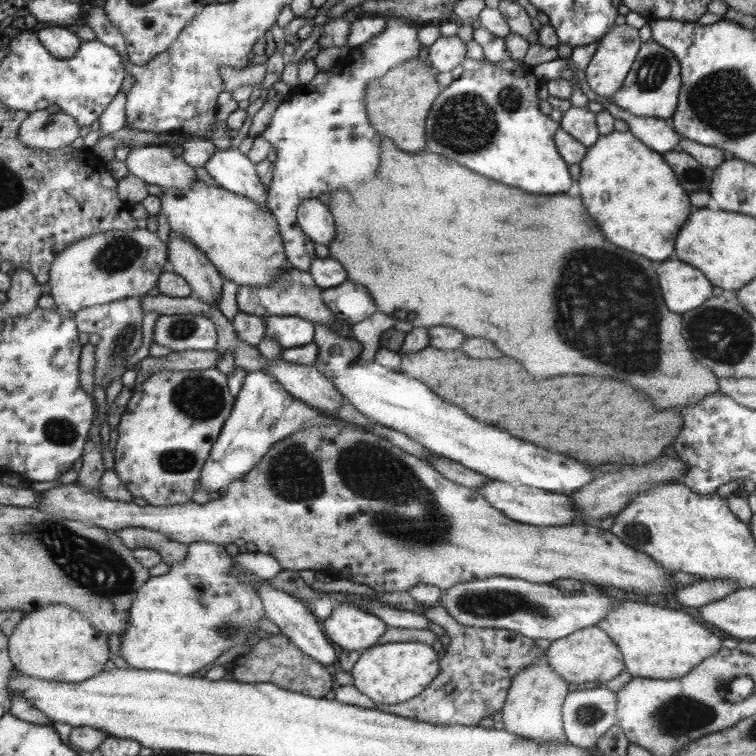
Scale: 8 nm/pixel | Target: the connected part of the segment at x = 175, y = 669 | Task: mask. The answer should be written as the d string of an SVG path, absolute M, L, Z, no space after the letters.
M211 542L190 543L188 545L187 558L183 562L172 566L170 572L164 576L151 576L151 578L144 583L144 586L139 588L139 592L135 595L135 600L131 606L131 618L127 632L120 636L121 644L119 657L124 658L133 669L139 671L169 672L183 677L186 675L194 676L194 672L198 672L200 668L212 664L212 662L214 662L214 660L216 660L224 650L233 648L233 646L238 644L245 646L244 640L250 638L250 632L254 632L258 620L264 616L263 599L259 593L256 592L256 589L252 587L252 584L249 585L246 581L243 582L236 577L235 574L230 572L232 566L231 557L228 555L224 545L214 544Z

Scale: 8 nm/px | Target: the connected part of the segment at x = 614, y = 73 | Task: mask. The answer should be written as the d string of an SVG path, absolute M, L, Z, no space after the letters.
M625 23L611 28L608 34L599 39L597 43L598 47L596 47L594 55L592 55L591 61L584 69L586 82L597 95L611 97L623 87L627 75L635 64L636 54L639 54L638 50L643 46L643 42L640 40L638 28Z

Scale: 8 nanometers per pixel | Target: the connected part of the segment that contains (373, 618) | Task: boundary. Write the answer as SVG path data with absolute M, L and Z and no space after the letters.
M342 603L333 608L332 613L322 622L322 628L326 636L347 651L364 651L380 643L382 636L386 634L388 624L375 613L369 613L350 603Z

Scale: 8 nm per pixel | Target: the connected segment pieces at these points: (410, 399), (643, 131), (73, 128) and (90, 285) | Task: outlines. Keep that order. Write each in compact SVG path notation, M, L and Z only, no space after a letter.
M316 323L314 343L318 345L314 365L332 379L340 394L358 411L368 415L376 424L420 442L438 457L458 462L489 479L556 494L575 494L594 480L592 472L576 458L548 452L546 448L518 440L496 426L488 426L470 418L471 415L465 409L444 400L429 385L415 377L384 367L374 360L359 364L363 346L355 338L340 336L330 327Z
M611 103L604 107L614 118L620 118L629 125L629 131L639 137L648 148L664 154L668 151L678 150L682 140L679 132L670 124L668 119L648 116L636 116L631 112Z
M47 109L30 112L19 128L19 140L31 149L42 151L56 151L59 148L67 148L80 136L80 124L66 112L48 112Z
M147 228L106 231L80 239L80 242L72 243L72 246L64 248L56 255L56 260L51 266L51 282L48 282L47 292L54 298L56 306L64 306L74 314L83 308L148 294L150 289L158 286L159 276L165 268L169 268L169 264L166 246L156 232L151 232Z

